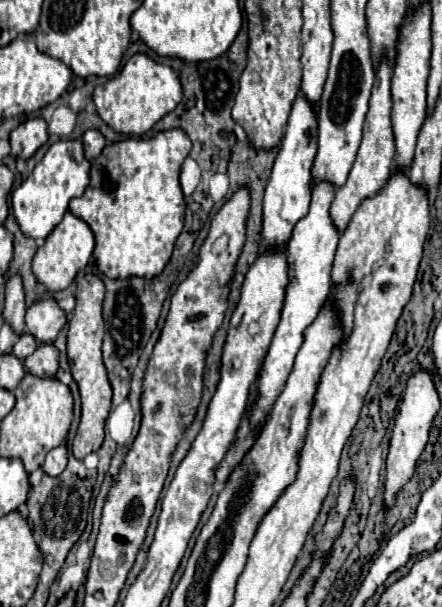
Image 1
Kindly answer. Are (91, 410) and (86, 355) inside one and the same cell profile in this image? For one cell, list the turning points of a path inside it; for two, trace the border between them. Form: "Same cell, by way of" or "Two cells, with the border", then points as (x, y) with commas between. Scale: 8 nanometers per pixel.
Same cell, by way of (85, 382)

